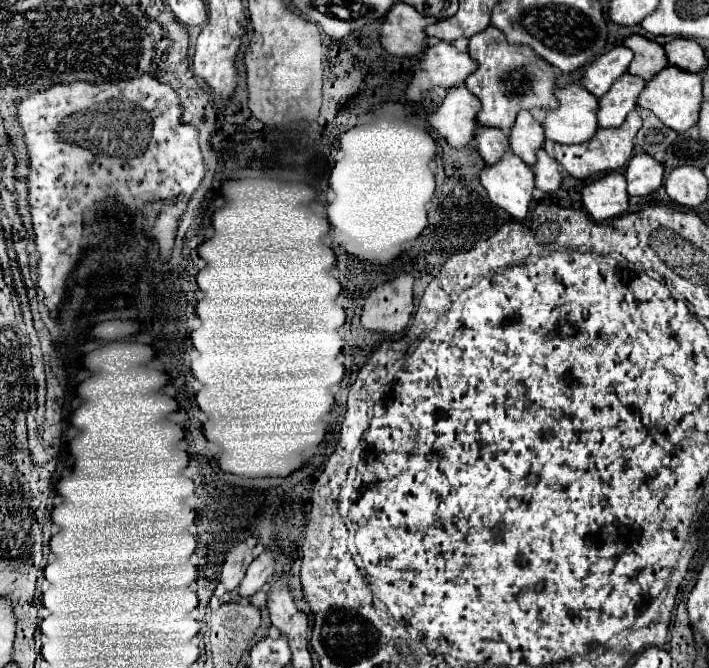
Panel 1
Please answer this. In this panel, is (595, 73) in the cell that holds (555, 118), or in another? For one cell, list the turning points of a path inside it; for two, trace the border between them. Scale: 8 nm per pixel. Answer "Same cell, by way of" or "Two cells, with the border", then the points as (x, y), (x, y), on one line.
Two cells, with the border (581, 83), (590, 93), (592, 93), (592, 95), (594, 95), (594, 97), (598, 98)

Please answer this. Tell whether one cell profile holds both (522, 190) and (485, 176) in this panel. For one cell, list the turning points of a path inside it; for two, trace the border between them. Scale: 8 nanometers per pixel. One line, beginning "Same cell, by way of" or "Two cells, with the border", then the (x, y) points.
Same cell, by way of (503, 188)

